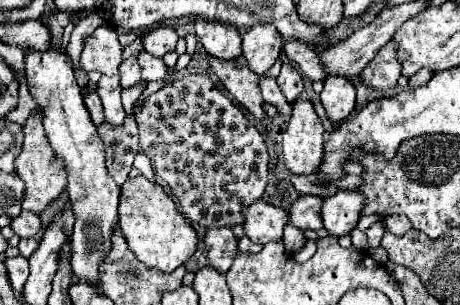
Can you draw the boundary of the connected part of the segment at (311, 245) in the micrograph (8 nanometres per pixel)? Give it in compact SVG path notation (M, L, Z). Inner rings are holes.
M307 239L306 244L293 255L293 258L297 262L304 263L315 254L316 249L316 243L311 239Z

